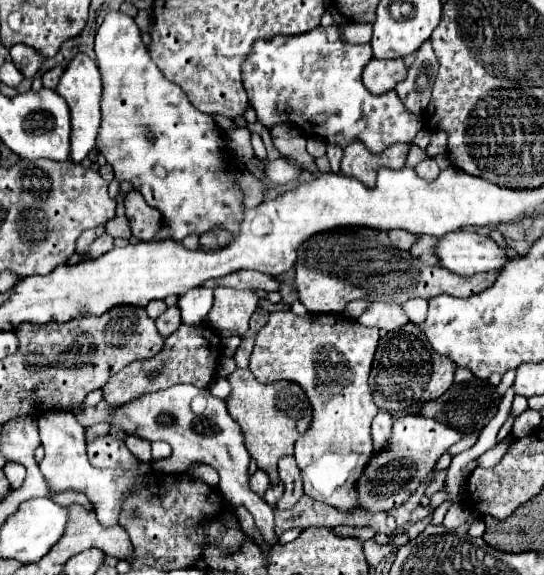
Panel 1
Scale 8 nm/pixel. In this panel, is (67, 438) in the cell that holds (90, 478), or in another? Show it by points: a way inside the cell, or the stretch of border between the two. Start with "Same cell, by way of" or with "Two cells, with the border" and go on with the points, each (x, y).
Same cell, by way of (85, 473)

